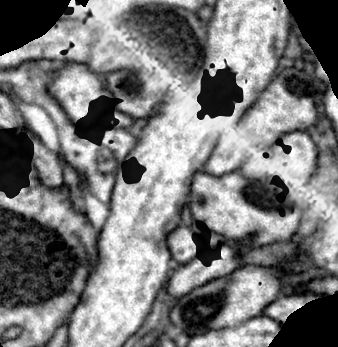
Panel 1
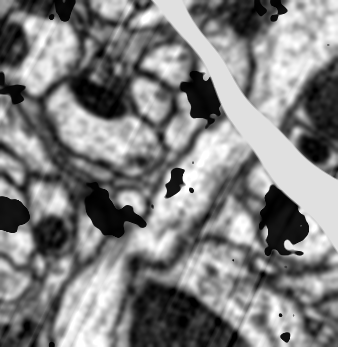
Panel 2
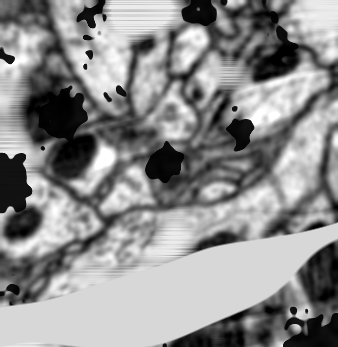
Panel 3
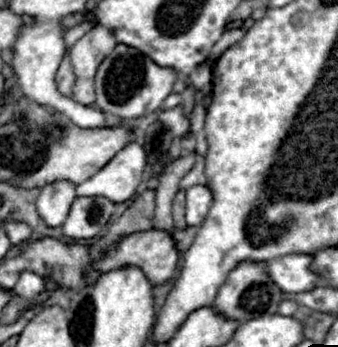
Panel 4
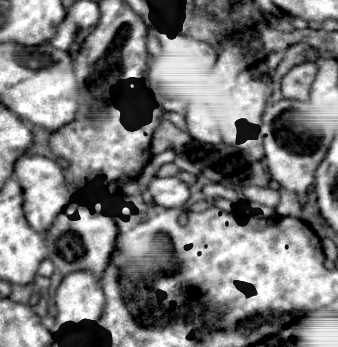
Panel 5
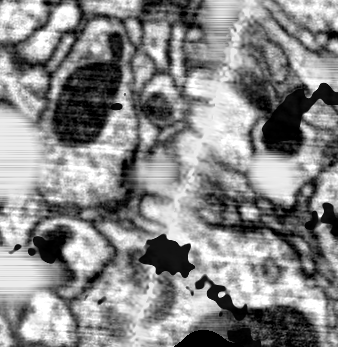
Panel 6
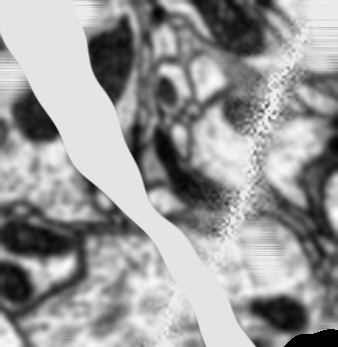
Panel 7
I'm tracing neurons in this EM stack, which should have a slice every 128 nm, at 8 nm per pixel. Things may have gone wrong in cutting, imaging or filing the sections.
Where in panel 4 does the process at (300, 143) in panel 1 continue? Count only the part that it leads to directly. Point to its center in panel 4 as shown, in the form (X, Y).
(53, 203)

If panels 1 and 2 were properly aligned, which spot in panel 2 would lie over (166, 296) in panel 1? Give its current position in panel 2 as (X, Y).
(90, 242)

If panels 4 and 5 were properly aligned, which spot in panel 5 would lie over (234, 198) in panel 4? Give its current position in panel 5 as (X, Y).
(163, 227)

